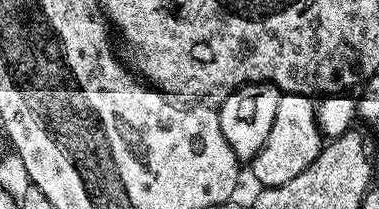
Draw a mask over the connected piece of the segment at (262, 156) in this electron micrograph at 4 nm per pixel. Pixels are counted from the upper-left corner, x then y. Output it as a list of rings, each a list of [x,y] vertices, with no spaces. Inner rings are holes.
[[[281,93],[281,103],[277,103],[277,119],[273,119],[269,139],[265,139],[265,147],[261,147],[261,151],[257,151],[249,163],[249,169],[260,181],[260,186],[272,189],[281,183],[289,183],[289,179],[297,179],[297,175],[301,175],[301,171],[305,171],[305,167],[317,159],[325,138],[319,130],[319,121],[315,118],[316,108],[312,98],[300,93]]]

